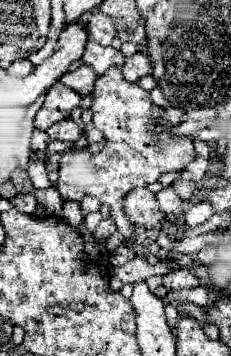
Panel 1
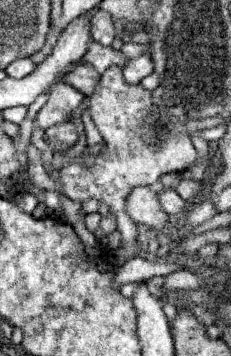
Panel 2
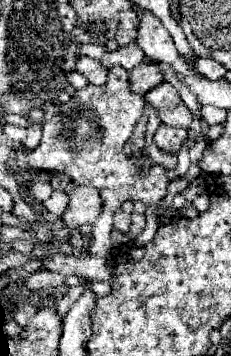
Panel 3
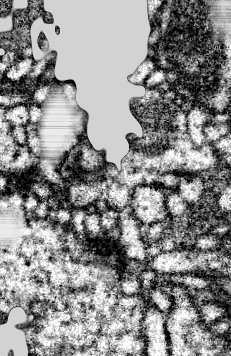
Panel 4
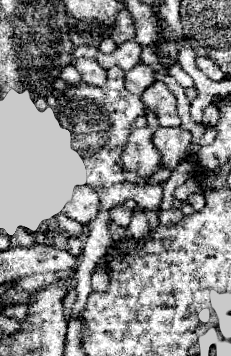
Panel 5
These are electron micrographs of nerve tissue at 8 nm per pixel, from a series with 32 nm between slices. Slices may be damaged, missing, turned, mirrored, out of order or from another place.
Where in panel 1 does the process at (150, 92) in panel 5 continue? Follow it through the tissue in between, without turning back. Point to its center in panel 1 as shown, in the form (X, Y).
(59, 100)

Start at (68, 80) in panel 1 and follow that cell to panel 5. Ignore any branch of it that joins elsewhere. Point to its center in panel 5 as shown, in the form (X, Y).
(138, 79)

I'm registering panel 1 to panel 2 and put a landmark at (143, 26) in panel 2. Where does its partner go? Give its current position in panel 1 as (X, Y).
(143, 26)

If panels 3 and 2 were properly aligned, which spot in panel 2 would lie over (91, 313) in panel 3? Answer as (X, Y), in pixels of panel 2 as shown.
(139, 313)

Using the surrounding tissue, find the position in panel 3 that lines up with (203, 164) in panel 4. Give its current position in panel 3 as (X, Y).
(27, 164)

